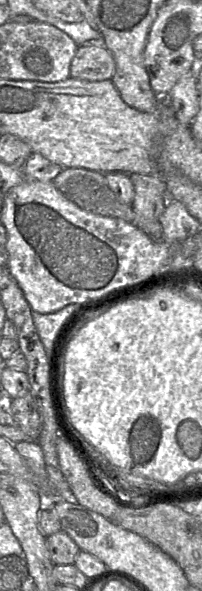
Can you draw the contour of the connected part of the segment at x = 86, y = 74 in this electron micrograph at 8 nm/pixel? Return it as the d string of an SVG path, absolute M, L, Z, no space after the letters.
M81 46L70 65L70 77L84 81L111 80L116 65L106 47Z

